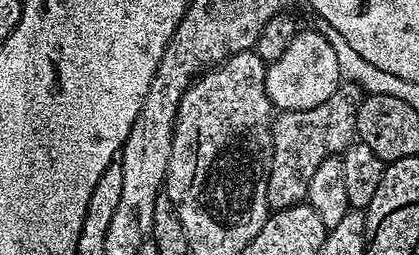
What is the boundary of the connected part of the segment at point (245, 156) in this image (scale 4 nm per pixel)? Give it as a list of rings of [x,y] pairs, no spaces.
[[[254,49],[238,52],[204,73],[181,99],[175,145],[171,148],[164,186],[181,221],[186,221],[186,217],[202,217],[202,221],[214,221],[214,225],[222,225],[222,229],[234,229],[234,221],[242,221],[242,217],[250,217],[250,213],[270,213],[267,187],[278,140],[277,134],[272,133],[276,110],[266,91],[267,64],[257,53]]]

